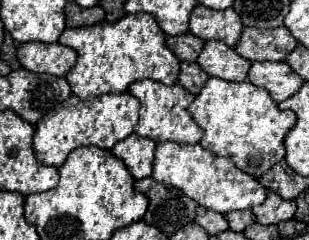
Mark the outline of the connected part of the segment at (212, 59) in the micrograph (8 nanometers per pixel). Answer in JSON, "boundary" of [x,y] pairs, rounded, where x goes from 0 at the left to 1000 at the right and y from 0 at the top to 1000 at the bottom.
{"boundary":[[[680,167],[660,183],[647,242],[634,250],[660,300],[699,325],[725,325],[738,342],[790,342],[816,258],[764,225],[757,200],[731,192],[725,175]]]}

